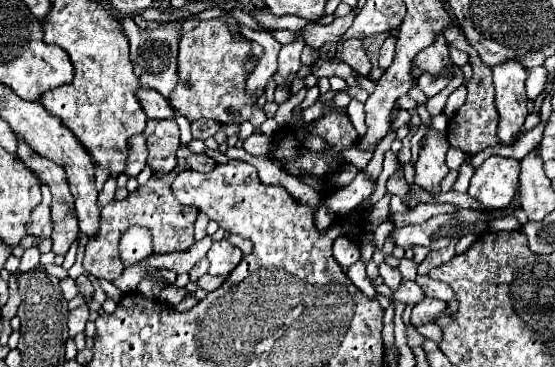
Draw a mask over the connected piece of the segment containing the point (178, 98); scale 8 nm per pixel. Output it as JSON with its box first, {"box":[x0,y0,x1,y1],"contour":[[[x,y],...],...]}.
{"box":[169,18,265,126],"contour":[[[213,18],[203,20],[197,28],[183,34],[179,42],[179,58],[177,58],[177,76],[179,82],[169,96],[169,106],[185,116],[189,122],[195,120],[215,120],[219,124],[241,124],[251,122],[253,126],[261,126],[265,122],[263,110],[255,108],[257,96],[247,94],[247,78],[249,72],[245,64],[253,58],[251,40],[233,36],[227,20]]]}

